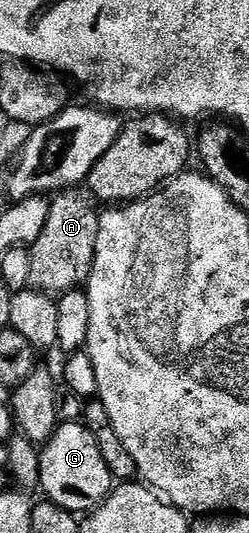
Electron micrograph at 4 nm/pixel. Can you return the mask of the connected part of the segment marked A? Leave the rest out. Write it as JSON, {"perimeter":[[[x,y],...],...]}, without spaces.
{"perimeter":[[[67,189],[57,192],[50,199],[48,221],[44,221],[44,229],[40,229],[40,237],[36,237],[36,241],[31,243],[28,248],[31,257],[29,286],[36,291],[45,291],[51,297],[57,297],[66,291],[81,288],[89,280],[90,270],[94,264],[99,212],[94,211],[95,204],[85,194],[82,196],[80,192],[81,190],[78,189]]]}

